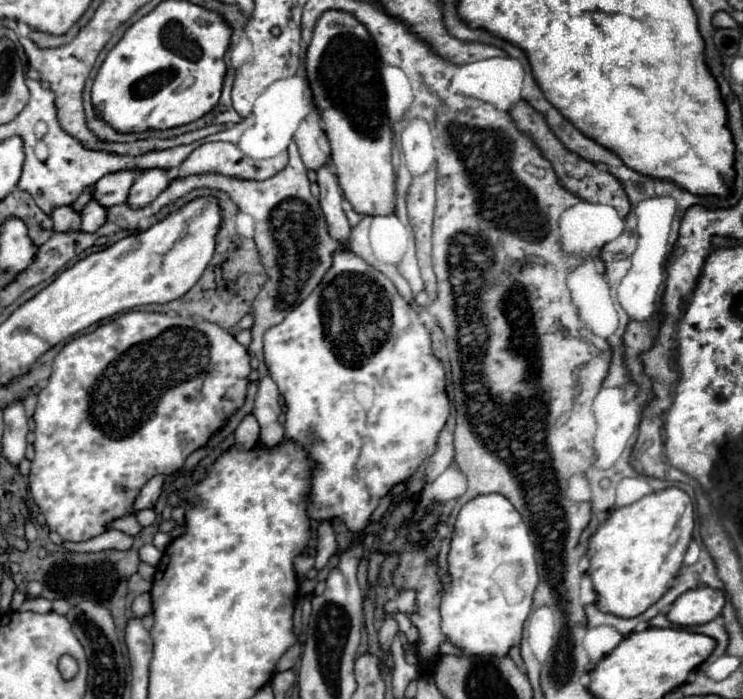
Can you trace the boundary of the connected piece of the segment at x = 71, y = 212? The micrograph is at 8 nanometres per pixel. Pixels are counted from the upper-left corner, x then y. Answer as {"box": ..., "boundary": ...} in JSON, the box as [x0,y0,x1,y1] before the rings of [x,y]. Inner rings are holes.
{"box":[52,205,82,231],"boundary":[[[62,205],[52,211],[52,221],[54,221],[56,231],[72,231],[80,227],[82,215],[80,211],[74,209],[74,205]]]}

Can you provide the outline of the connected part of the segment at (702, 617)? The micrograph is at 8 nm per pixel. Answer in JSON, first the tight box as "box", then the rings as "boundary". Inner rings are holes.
{"box":[668,585,726,627],"boundary":[[[700,585],[696,589],[682,593],[674,601],[672,609],[668,611],[668,619],[674,625],[684,625],[684,627],[702,625],[716,619],[722,613],[724,603],[726,603],[724,591]]]}

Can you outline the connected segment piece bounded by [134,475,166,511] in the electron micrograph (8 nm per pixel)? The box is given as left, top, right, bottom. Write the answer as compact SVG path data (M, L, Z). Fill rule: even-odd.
M158 475L158 477L152 477L144 487L142 487L142 493L138 497L138 501L134 503L134 509L140 511L140 509L146 509L146 507L154 507L160 493L162 493L162 485L164 485L166 477L164 475Z

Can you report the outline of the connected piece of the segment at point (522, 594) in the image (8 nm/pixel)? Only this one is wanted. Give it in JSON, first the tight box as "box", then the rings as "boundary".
{"box":[440,495,540,657],"boundary":[[[478,495],[460,509],[448,551],[450,585],[444,589],[440,601],[442,633],[462,651],[460,657],[506,657],[512,647],[520,647],[522,627],[532,611],[532,597],[540,582],[536,559],[536,547],[530,541],[528,527],[516,507],[504,495]]]}

